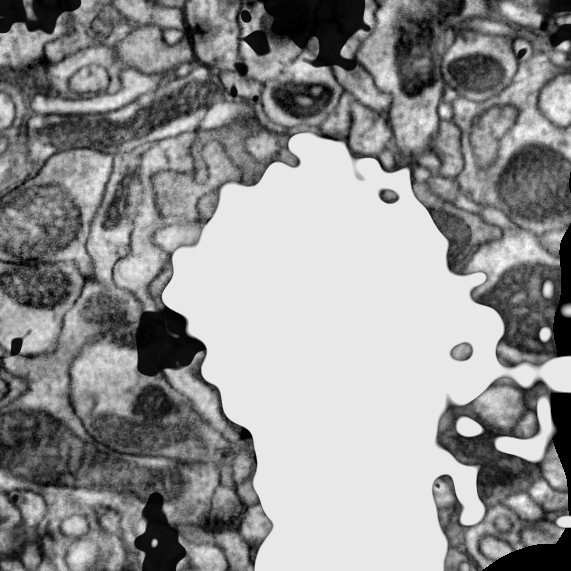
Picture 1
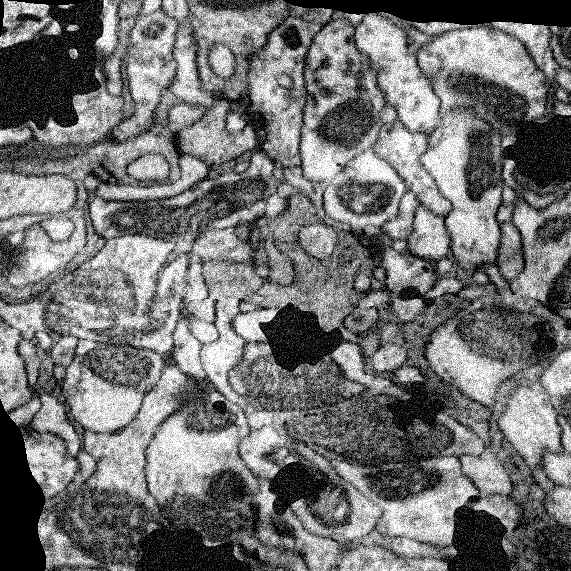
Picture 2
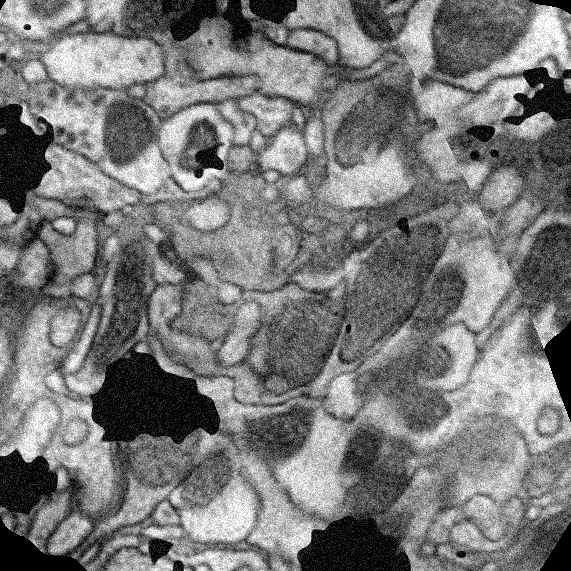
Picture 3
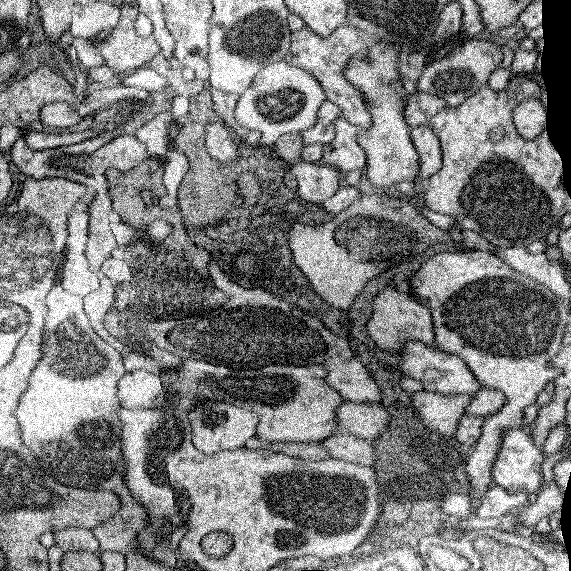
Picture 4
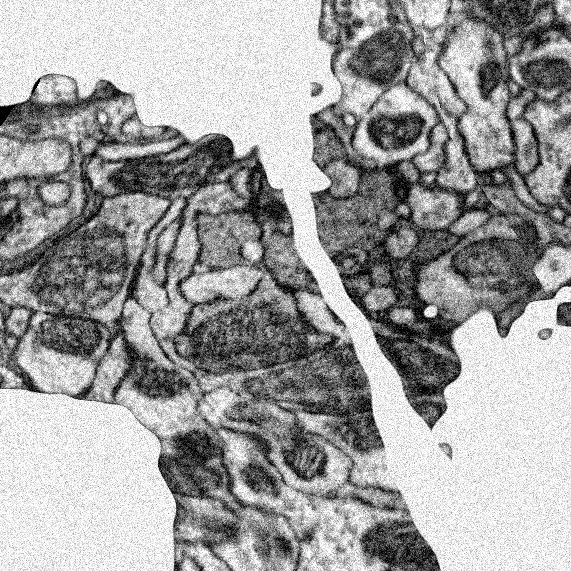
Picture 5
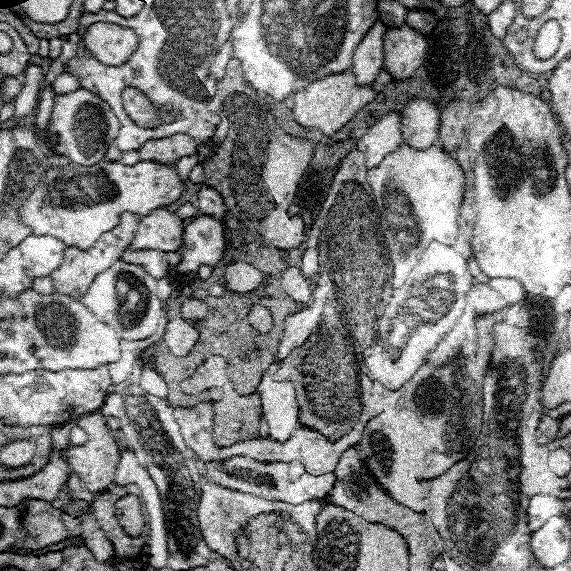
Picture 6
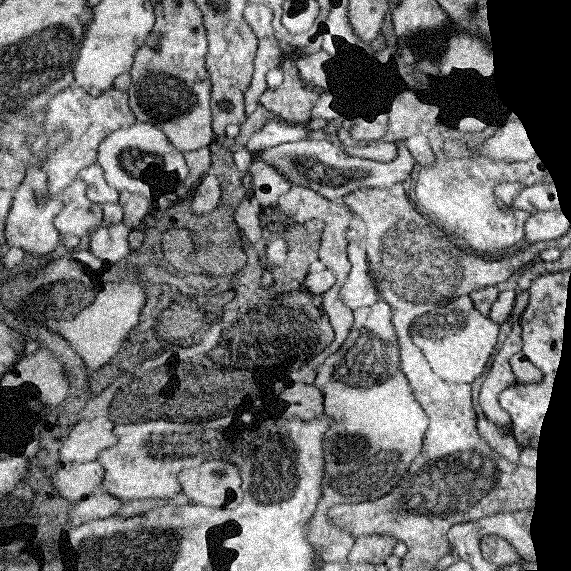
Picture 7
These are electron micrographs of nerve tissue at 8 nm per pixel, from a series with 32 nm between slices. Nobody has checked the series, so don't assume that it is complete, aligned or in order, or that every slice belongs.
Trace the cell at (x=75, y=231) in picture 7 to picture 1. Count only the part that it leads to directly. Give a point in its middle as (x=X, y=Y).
(x=371, y=131)

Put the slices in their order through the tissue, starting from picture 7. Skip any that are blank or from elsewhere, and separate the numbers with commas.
7, 4, 3, 5, 2, 6, 1

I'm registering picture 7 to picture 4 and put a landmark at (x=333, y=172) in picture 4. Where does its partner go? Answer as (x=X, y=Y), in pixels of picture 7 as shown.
(x=91, y=232)

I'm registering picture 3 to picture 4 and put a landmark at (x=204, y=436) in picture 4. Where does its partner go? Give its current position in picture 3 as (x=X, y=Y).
(x=450, y=378)

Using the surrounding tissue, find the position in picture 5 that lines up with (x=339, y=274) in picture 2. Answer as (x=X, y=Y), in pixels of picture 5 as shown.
(x=362, y=212)

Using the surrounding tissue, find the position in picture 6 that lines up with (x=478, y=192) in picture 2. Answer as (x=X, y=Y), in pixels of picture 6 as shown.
(x=112, y=186)

